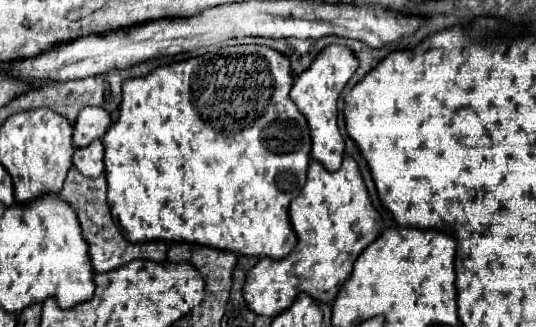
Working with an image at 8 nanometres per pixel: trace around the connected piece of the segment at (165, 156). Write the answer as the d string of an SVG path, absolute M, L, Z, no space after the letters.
M242 45L236 49L236 55L200 55L178 63L168 63L156 67L146 77L126 79L122 83L122 103L120 103L120 117L110 125L110 131L102 137L104 143L104 173L108 177L108 205L112 209L114 219L122 225L124 237L132 243L142 241L176 241L176 243L200 243L222 251L242 253L242 255L258 255L258 257L272 257L282 259L286 257L296 245L296 233L290 223L290 201L302 193L306 183L306 173L310 165L310 129L306 117L298 111L298 107L290 99L292 89L292 71L290 61L286 55L262 47L262 45Z

